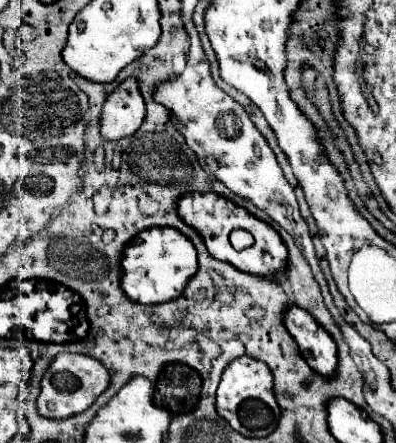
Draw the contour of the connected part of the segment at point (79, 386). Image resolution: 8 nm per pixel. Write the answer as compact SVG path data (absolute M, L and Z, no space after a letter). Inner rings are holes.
M61 353L53 359L51 367L47 369L41 381L41 395L37 399L39 413L49 419L67 419L71 415L83 413L109 387L109 381L109 371L97 359L77 353Z

